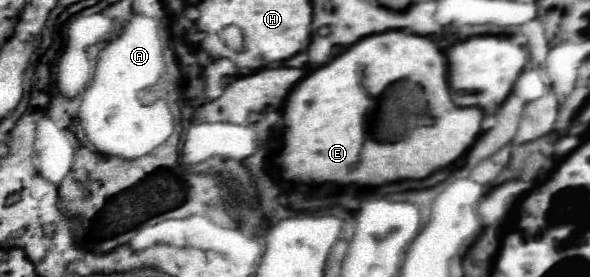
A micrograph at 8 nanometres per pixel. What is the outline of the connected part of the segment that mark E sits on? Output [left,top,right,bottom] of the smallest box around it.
[276,30,484,186]

